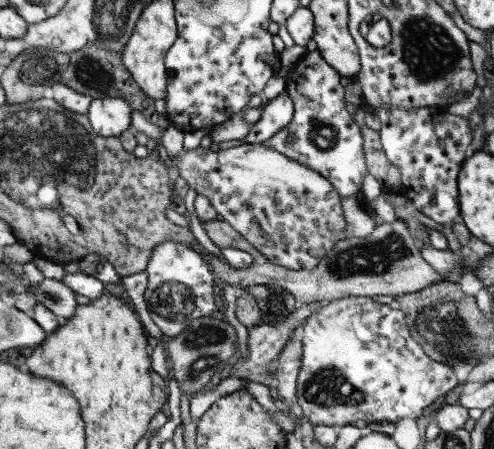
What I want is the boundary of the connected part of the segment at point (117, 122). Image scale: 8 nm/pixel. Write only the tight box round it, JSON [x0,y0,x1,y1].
[85,97,131,137]

